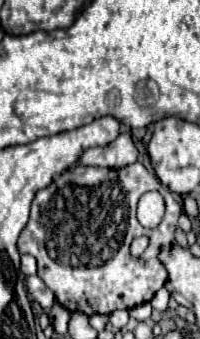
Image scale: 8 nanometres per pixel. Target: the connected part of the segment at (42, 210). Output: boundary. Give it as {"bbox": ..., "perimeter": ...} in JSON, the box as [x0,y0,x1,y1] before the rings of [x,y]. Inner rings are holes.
{"bbox":[17,163,183,313],"perimeter":[[[141,163],[123,169],[83,167],[75,165],[57,175],[53,183],[41,189],[31,205],[31,217],[23,229],[17,247],[37,259],[37,275],[55,293],[57,301],[71,313],[105,313],[115,309],[131,309],[153,299],[153,295],[167,283],[169,273],[159,259],[161,249],[175,245],[177,219],[183,205],[169,189],[165,189],[155,175]],[[147,191],[159,191],[167,203],[165,219],[155,229],[145,229],[135,217],[137,201]],[[121,231],[125,239],[147,235],[149,247],[135,259],[137,281],[163,281],[155,289],[121,289]]]}

